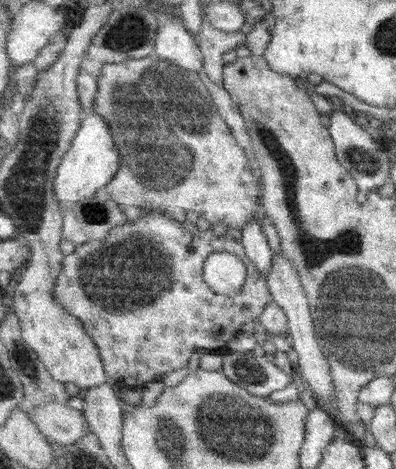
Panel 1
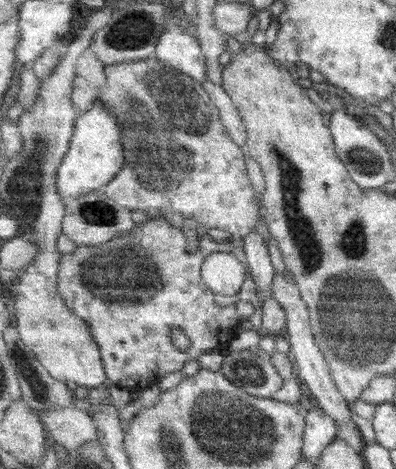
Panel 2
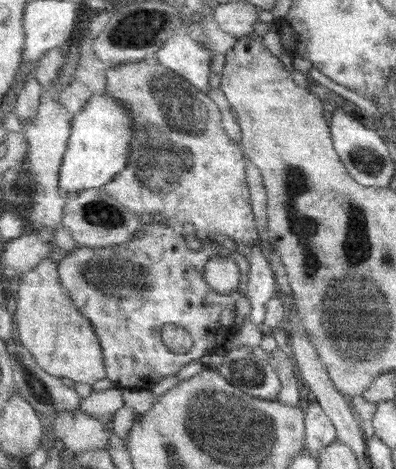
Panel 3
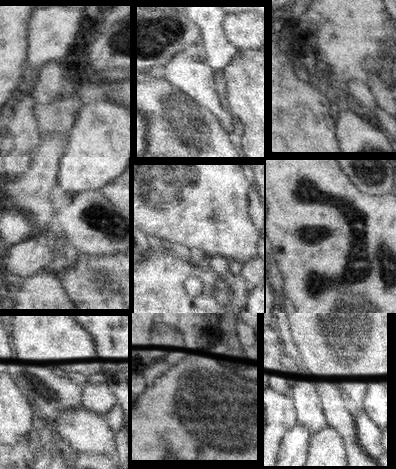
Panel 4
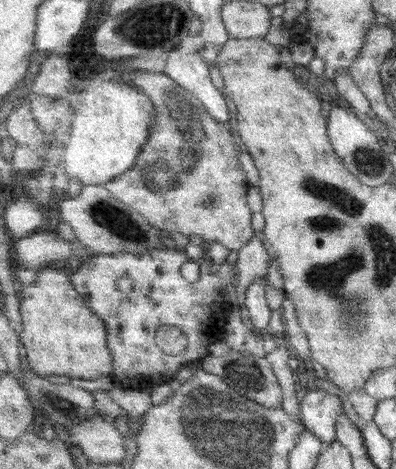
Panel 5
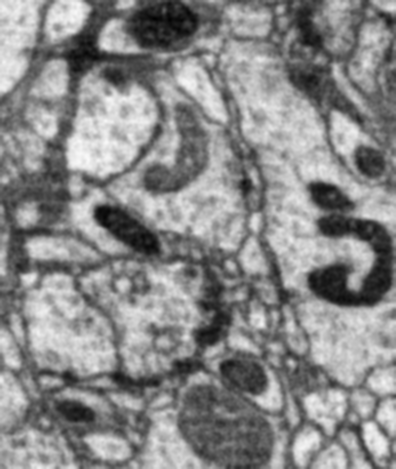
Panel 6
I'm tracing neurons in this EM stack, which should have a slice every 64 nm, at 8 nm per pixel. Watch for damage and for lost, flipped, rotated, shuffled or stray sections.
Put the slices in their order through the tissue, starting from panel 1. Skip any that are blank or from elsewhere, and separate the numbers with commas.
1, 2, 3, 4, 5, 6

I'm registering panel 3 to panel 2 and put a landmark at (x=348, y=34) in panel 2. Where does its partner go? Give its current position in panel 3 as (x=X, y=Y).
(x=348, y=34)

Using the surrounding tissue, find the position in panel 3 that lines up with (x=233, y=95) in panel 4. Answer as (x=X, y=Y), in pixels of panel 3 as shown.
(x=228, y=84)

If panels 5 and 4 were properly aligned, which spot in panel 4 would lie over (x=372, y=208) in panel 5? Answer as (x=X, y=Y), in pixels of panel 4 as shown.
(x=374, y=217)

